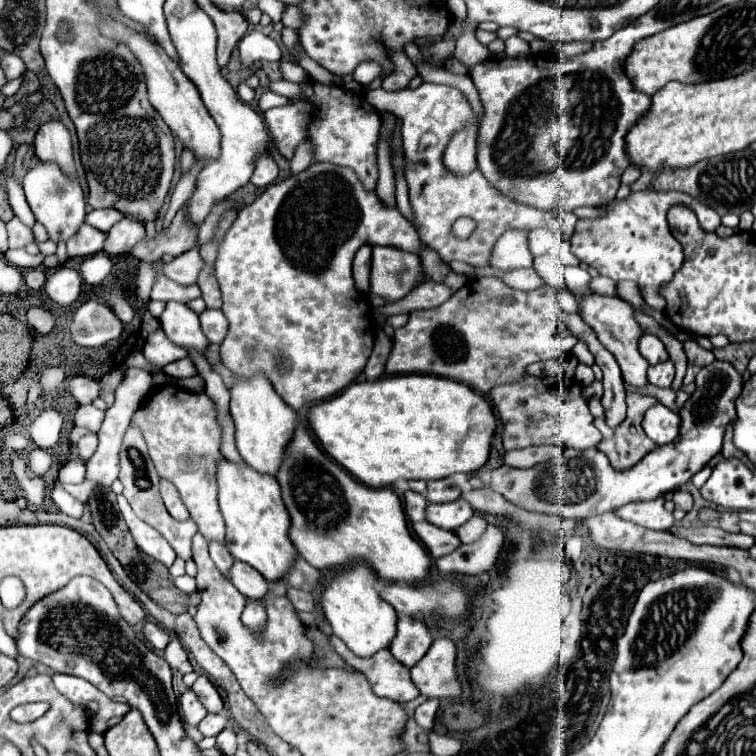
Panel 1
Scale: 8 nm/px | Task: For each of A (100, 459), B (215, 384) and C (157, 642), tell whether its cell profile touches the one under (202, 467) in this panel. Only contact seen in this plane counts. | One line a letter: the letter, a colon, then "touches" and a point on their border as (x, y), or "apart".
A: touches (140, 404)
B: touches (216, 421)
C: apart

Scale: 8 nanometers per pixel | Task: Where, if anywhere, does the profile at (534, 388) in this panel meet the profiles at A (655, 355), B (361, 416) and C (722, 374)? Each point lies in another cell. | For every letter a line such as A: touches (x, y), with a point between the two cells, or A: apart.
A: apart
B: touches (494, 409)
C: touches (580, 448)

